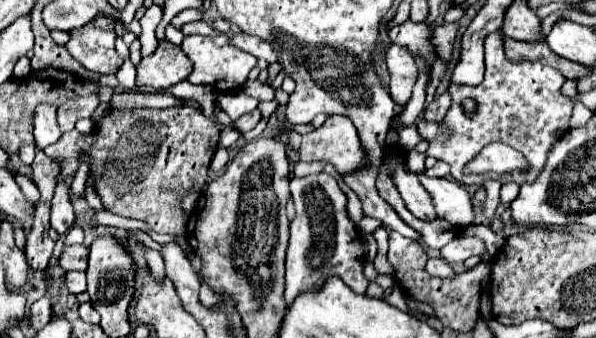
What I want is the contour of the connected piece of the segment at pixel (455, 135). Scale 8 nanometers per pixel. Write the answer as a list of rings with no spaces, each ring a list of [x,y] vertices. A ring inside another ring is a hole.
[[[492,32],[484,40],[484,54],[486,54],[486,76],[482,84],[478,86],[450,86],[448,92],[452,96],[452,106],[448,108],[444,120],[442,120],[442,132],[436,140],[430,142],[428,152],[419,153],[415,149],[406,154],[406,164],[412,173],[420,173],[425,170],[425,157],[440,158],[446,160],[452,168],[452,176],[462,184],[478,184],[482,186],[484,180],[500,178],[498,174],[486,174],[482,176],[482,182],[476,182],[476,178],[464,178],[462,168],[466,162],[470,162],[486,144],[490,142],[502,142],[518,152],[522,152],[528,162],[530,170],[522,172],[522,184],[534,182],[542,168],[546,166],[546,158],[554,146],[554,142],[560,140],[558,132],[564,134],[570,128],[570,116],[574,110],[574,102],[560,92],[564,84],[564,76],[544,64],[538,62],[520,62],[514,64],[506,60],[502,50],[502,32]],[[464,98],[472,98],[478,104],[478,112],[468,118],[462,112],[460,102]]]

